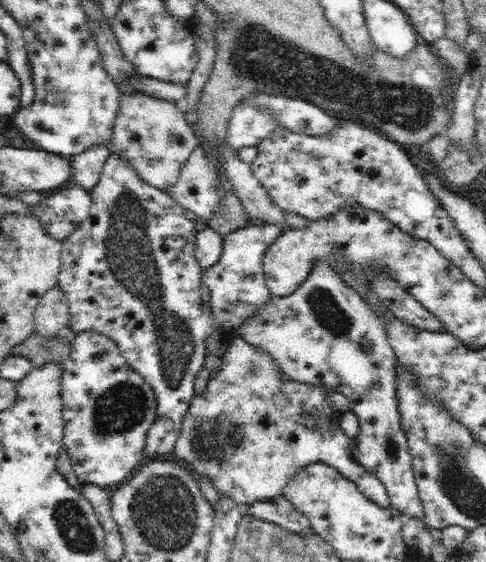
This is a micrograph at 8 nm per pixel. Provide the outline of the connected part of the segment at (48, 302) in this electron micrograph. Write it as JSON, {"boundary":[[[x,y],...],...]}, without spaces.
{"boundary":[[[60,285],[44,293],[35,308],[34,329],[44,338],[52,338],[64,328],[69,328],[69,305]]]}

